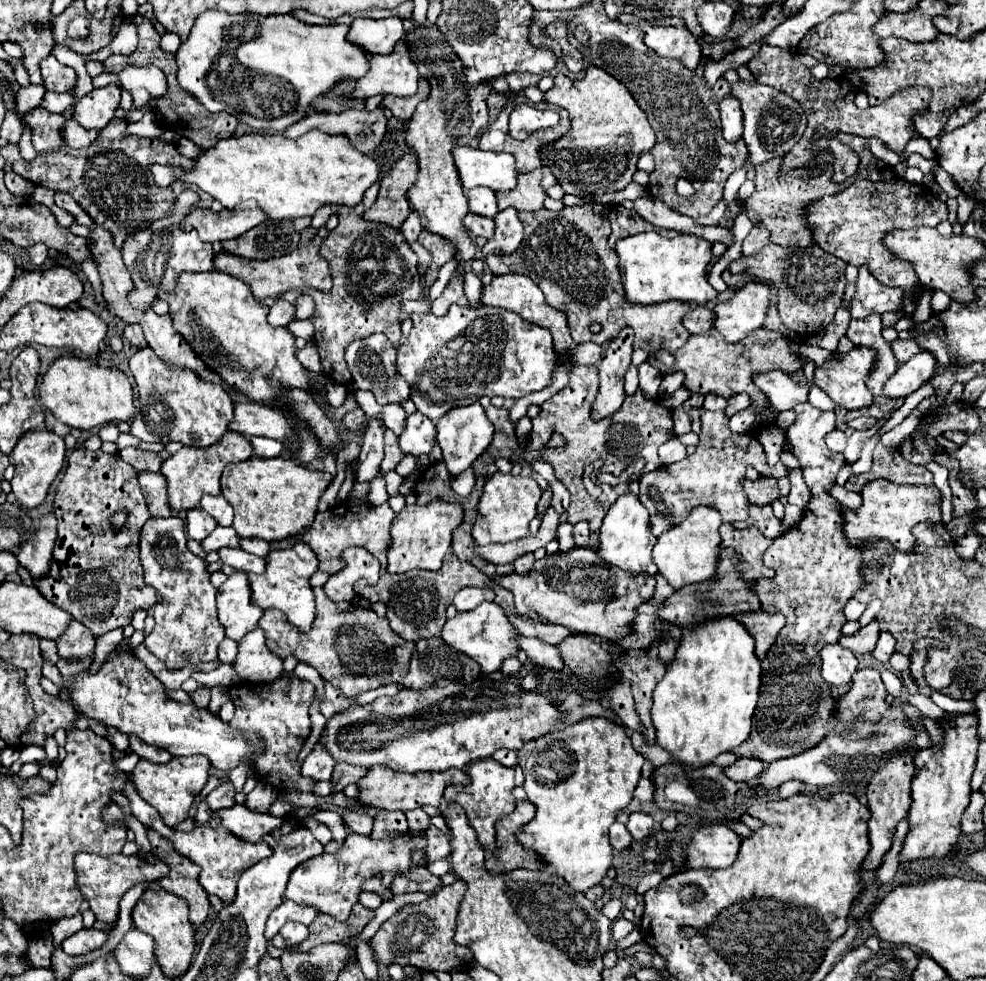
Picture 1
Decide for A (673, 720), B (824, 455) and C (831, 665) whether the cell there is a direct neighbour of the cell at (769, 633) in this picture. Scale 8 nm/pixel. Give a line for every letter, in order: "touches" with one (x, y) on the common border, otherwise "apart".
A: touches (748, 634)
B: touches (778, 631)
C: apart

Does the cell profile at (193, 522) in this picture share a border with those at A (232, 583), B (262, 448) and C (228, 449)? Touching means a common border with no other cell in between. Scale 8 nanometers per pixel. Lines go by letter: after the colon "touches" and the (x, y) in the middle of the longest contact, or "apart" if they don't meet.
A: apart
B: apart
C: touches (190, 510)

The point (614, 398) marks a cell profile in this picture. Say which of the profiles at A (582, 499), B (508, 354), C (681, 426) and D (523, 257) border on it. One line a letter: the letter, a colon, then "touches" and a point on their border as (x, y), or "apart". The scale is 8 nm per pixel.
A: touches (596, 396)
B: apart
C: apart
D: touches (620, 330)

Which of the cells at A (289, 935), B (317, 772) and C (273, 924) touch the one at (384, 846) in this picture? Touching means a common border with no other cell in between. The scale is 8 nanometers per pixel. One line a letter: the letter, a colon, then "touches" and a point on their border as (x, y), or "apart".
A: apart
B: apart
C: touches (303, 902)

